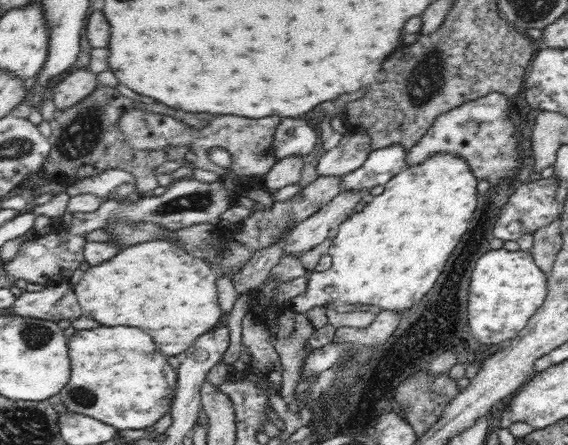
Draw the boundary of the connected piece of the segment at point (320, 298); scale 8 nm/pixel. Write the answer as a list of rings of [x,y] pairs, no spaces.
[[[437,153],[420,165],[401,169],[384,184],[382,194],[370,197],[338,226],[328,250],[332,263],[327,270],[314,270],[308,276],[307,292],[289,299],[290,309],[304,313],[314,306],[360,304],[377,307],[376,314],[393,311],[402,316],[435,286],[461,236],[467,232],[478,204],[477,183],[465,160],[449,153]]]

